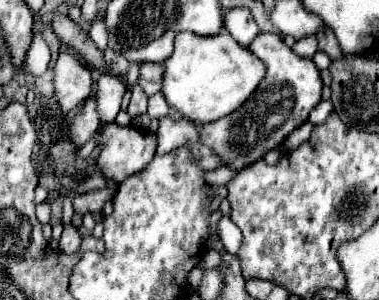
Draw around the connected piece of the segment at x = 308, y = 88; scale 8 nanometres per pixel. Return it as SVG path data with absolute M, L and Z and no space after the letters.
M260 32L250 42L250 52L264 62L266 76L238 112L216 120L214 124L204 124L198 130L202 144L220 156L222 166L232 170L242 170L260 160L266 152L278 148L294 128L308 120L310 110L320 102L322 94L322 80L314 62L294 54L292 48L284 44L282 36L274 32Z

